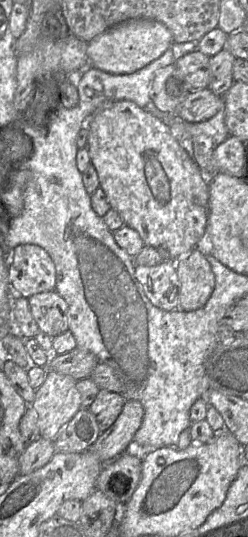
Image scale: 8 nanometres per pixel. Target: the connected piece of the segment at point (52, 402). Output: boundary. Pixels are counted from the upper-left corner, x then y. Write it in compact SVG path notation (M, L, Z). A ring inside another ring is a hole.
M54 371L46 373L46 379L36 390L35 399L30 405L37 412L41 437L54 441L62 428L81 409L81 395L76 383L77 381L69 375Z

